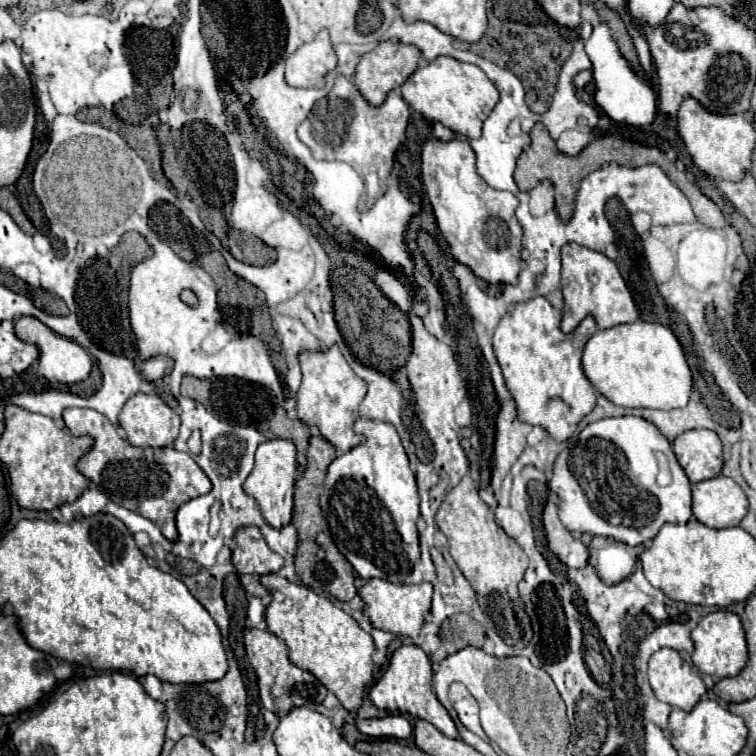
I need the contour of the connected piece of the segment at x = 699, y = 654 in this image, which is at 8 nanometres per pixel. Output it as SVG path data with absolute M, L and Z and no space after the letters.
M718 610L718 612L706 614L698 622L698 626L692 630L692 640L694 640L692 662L702 674L710 674L716 678L728 678L728 676L736 676L746 666L747 642L740 618L734 612Z

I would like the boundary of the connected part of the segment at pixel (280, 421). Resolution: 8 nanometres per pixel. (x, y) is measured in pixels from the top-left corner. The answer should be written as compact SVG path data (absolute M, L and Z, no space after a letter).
M184 376L182 378L182 394L190 396L194 400L200 400L208 412L212 412L216 418L222 418L232 424L244 424L244 426L254 426L258 430L270 430L276 438L286 438L292 440L296 450L298 450L298 474L304 472L306 468L306 448L310 440L310 428L296 420L290 420L286 416L286 410L276 404L272 398L270 390L264 390L260 384L240 380L240 378L194 378L194 376Z

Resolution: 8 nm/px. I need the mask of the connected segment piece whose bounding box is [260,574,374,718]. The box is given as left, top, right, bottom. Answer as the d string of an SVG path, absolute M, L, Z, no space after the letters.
M278 574L260 576L260 582L272 594L272 602L266 608L268 630L286 642L290 660L298 668L312 672L356 718L366 684L372 680L372 636L366 634L352 616L336 608L328 598L318 596L302 584L292 584Z

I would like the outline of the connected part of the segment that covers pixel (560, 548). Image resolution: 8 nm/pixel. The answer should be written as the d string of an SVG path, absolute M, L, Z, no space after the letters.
M554 502L546 504L542 524L548 538L548 548L558 556L562 564L566 564L568 568L584 568L588 564L586 546L564 528L564 524L558 518L558 506Z

